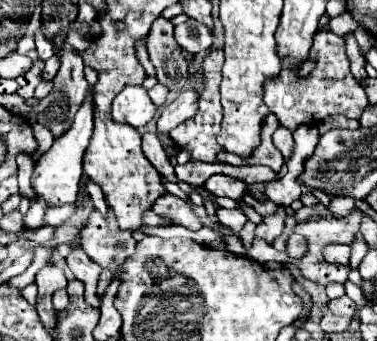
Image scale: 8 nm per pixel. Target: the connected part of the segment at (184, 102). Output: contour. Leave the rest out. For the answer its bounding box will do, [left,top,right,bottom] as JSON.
[156,96,198,134]

